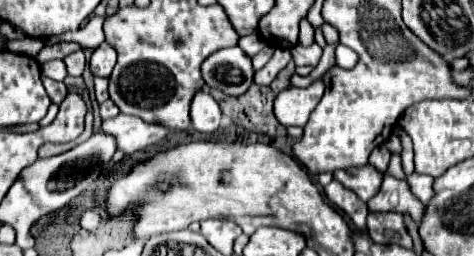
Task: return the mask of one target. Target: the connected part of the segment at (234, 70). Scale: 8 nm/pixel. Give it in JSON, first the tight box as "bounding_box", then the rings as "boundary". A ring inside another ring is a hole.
{"bounding_box":[202,47,254,95],"boundary":[[[224,47],[222,51],[214,51],[202,63],[202,77],[206,87],[214,87],[224,91],[226,95],[242,95],[252,85],[254,69],[252,59],[238,47]]]}

